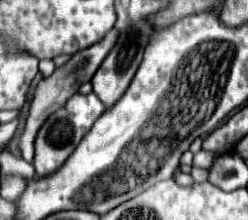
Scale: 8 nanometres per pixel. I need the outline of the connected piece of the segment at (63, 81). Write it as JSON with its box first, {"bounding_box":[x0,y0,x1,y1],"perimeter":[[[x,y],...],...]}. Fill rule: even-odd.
{"bounding_box":[20,28,118,162],"perimeter":[[[112,28],[98,44],[76,52],[76,54],[70,58],[70,62],[66,62],[62,68],[56,68],[50,78],[42,78],[42,80],[40,80],[40,84],[36,86],[32,104],[30,104],[30,116],[28,116],[28,120],[26,120],[24,134],[22,134],[22,138],[20,138],[20,150],[22,150],[22,158],[24,158],[26,162],[32,162],[32,158],[34,158],[34,138],[36,138],[36,132],[38,132],[40,124],[44,124],[46,116],[50,116],[50,114],[56,112],[60,106],[64,106],[64,102],[66,102],[72,94],[78,92],[80,84],[90,82],[90,78],[94,76],[94,72],[98,70],[98,66],[102,64],[102,60],[104,60],[104,58],[110,54],[110,50],[114,48],[116,40],[118,40],[118,30]]]}

